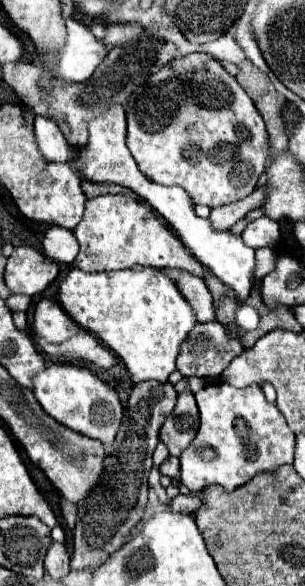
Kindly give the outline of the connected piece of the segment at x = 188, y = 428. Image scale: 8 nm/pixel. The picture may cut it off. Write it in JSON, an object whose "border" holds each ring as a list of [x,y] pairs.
{"border":[[[182,393],[178,397],[174,413],[166,419],[160,429],[160,441],[166,443],[170,455],[180,457],[182,451],[192,443],[200,425],[198,407],[192,393]]]}

